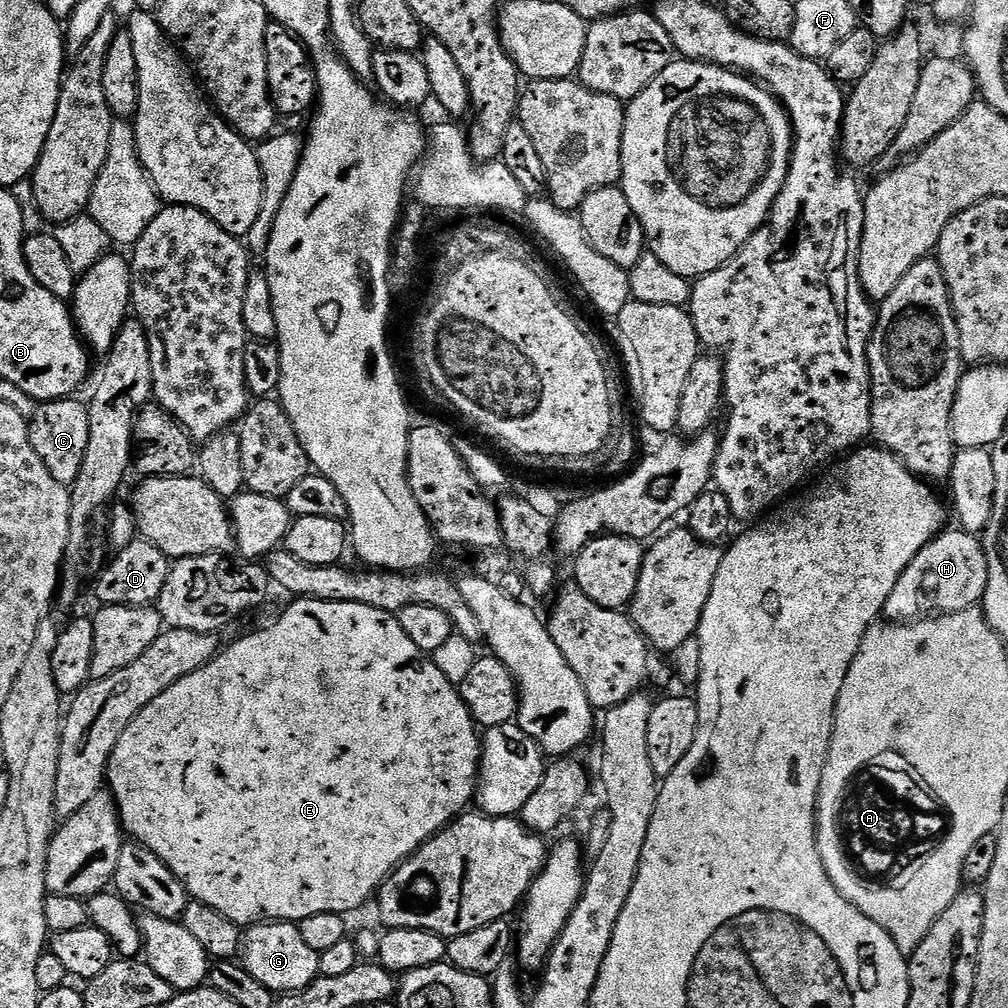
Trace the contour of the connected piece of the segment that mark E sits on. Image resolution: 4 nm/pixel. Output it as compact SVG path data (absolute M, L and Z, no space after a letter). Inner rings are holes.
M296 598L293 599L291 603L292 605L290 605L269 628L264 628L261 632L252 632L249 636L244 636L241 640L234 641L229 648L227 645L209 664L202 666L198 670L194 670L194 674L182 678L178 685L180 708L176 704L164 704L165 701L163 699L155 700L150 706L146 706L136 715L134 722L130 722L130 726L126 726L122 738L118 738L118 746L114 746L114 754L108 763L106 784L117 801L168 800L180 788L180 808L121 807L120 823L123 831L127 833L135 843L144 844L150 850L154 850L154 854L158 854L158 858L162 858L162 862L166 862L166 866L170 866L170 870L174 875L184 883L185 890L188 891L189 897L191 897L195 903L210 906L214 909L217 916L223 916L224 919L229 920L231 924L237 926L263 924L265 921L298 922L302 918L310 918L310 914L334 914L335 912L349 914L348 912L354 911L355 908L362 907L371 896L373 899L373 897L379 893L380 885L387 880L388 875L391 874L403 860L414 855L430 837L438 835L443 828L452 823L457 816L461 815L461 813L471 805L468 804L471 800L473 803L474 797L478 792L480 759L482 757L482 736L478 731L476 721L472 718L472 711L468 709L466 702L461 698L459 687L447 680L445 674L442 674L442 670L438 668L432 658L429 658L418 646L414 646L410 634L406 634L406 630L402 630L399 619L391 612L378 610L374 606L366 606L358 602L334 602L333 600Z

